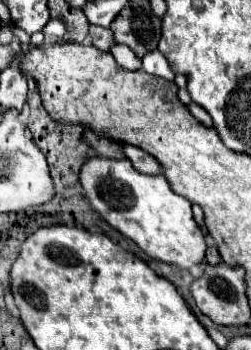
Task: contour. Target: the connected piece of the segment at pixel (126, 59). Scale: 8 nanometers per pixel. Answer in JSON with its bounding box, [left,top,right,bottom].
[110,45,142,71]

